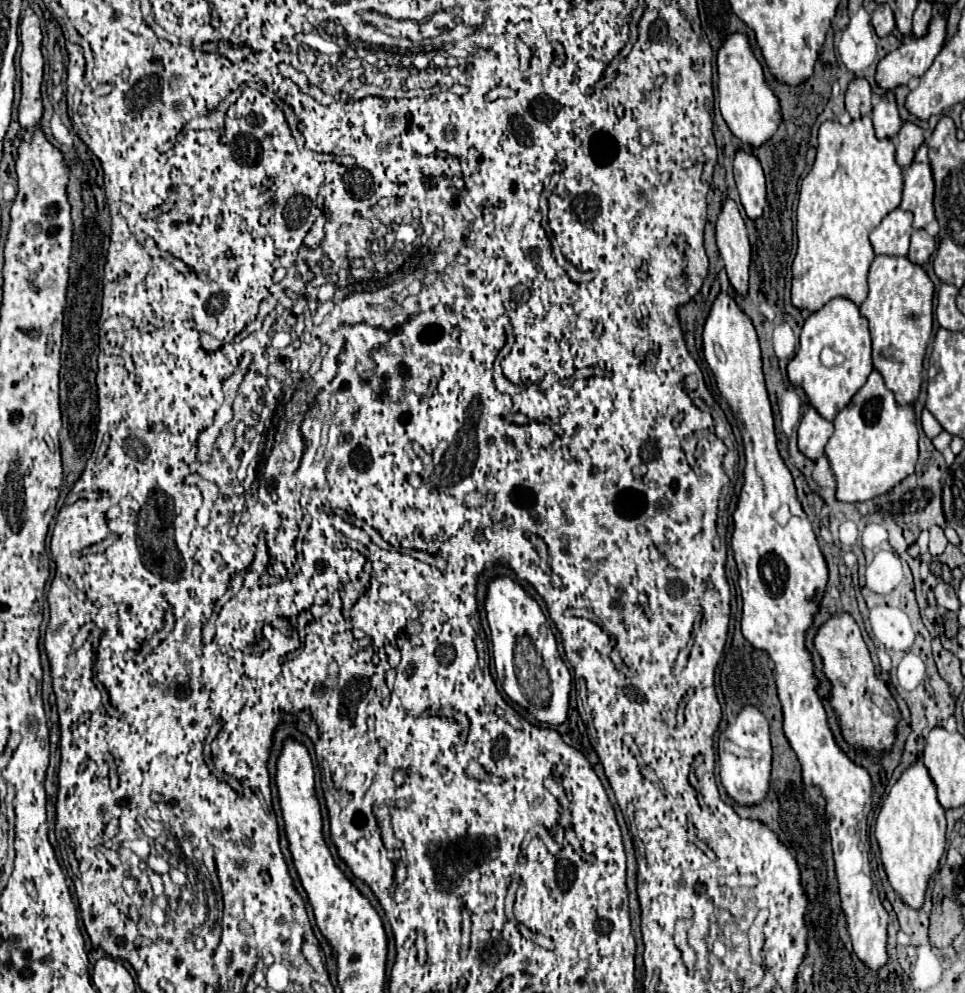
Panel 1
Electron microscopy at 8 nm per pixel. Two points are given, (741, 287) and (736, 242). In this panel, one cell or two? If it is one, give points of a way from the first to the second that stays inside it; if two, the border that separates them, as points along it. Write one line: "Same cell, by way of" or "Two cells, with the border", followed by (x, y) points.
Same cell, by way of (738, 284)

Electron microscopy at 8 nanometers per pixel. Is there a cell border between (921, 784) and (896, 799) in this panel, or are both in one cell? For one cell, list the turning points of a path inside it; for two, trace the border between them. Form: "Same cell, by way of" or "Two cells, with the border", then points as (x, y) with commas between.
Same cell, by way of (908, 793)

